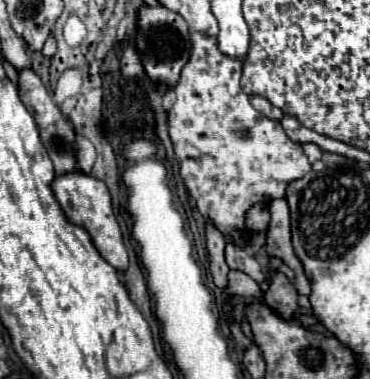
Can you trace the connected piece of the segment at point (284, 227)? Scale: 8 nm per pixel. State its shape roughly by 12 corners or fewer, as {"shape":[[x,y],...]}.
{"shape":[[271,200],[267,252],[293,264],[289,206]]}

